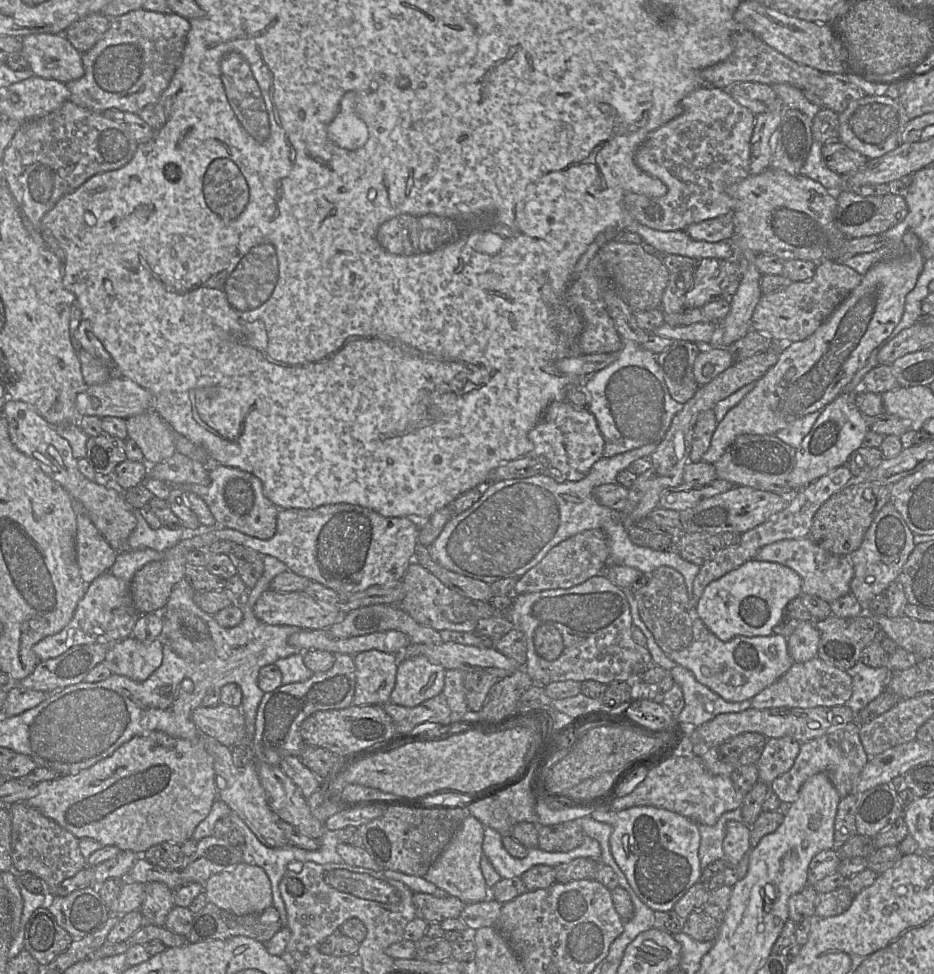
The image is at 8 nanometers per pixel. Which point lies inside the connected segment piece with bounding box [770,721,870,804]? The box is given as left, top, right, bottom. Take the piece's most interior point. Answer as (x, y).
(839, 753)

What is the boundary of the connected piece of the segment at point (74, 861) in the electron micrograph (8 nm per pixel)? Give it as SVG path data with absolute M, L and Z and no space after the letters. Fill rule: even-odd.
M17 802L9 807L12 821L12 863L18 871L37 875L51 890L87 866L80 851L79 839L72 833L25 802Z

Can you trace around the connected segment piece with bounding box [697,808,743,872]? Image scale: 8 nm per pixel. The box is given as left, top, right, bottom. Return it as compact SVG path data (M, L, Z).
M741 808L727 811L712 825L697 824L700 833L699 859L702 870L711 862L725 859L723 840L729 821L743 822Z

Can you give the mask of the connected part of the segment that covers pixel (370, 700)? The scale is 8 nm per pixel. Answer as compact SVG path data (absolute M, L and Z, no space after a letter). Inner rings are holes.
M368 650L353 656L356 686L353 706L384 705L396 681L398 655Z

